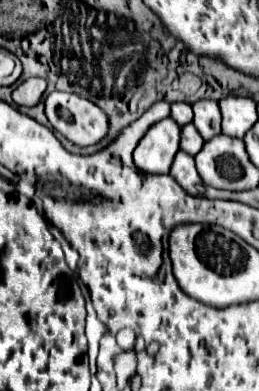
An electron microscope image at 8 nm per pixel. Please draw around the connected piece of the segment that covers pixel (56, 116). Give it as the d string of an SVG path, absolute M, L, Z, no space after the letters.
M50 92L44 102L50 124L70 142L88 146L106 136L108 116L94 102L64 92Z

